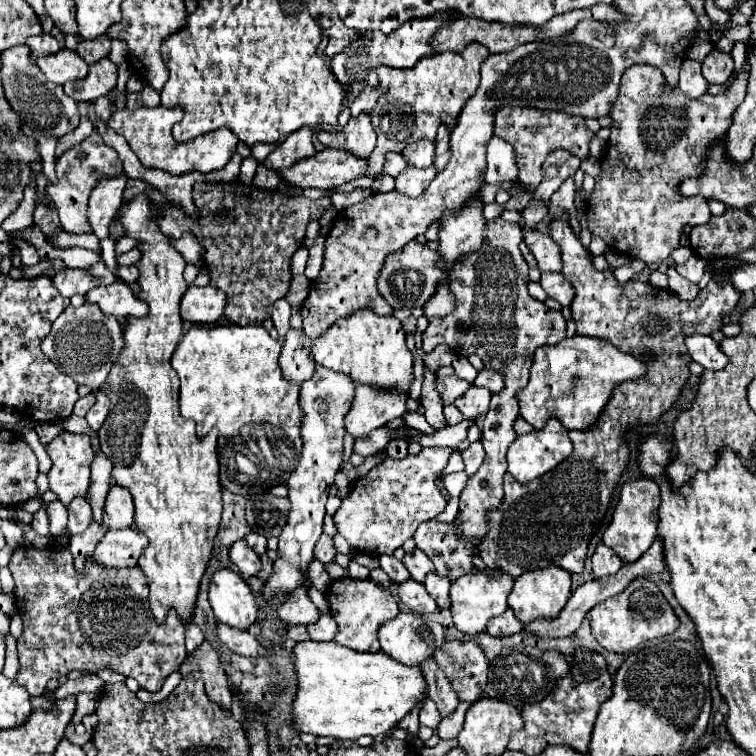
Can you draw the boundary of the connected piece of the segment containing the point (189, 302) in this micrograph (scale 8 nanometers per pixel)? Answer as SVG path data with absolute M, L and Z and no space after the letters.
M188 286L180 302L182 320L192 324L214 324L224 314L226 294L214 286Z

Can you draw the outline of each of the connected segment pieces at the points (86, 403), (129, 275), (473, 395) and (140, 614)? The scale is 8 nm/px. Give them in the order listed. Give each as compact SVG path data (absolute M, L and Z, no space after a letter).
M94 392L82 396L82 398L74 404L74 414L76 414L76 416L86 416L86 412L92 408L92 404L94 404Z
M118 266L116 274L118 274L120 280L124 280L128 284L134 284L136 278L138 278L138 268L136 266Z
M470 386L464 396L460 396L454 406L464 414L466 420L476 420L478 416L484 416L490 406L490 390Z
M28 546L20 554L16 548L8 568L16 582L14 596L24 622L24 632L18 638L20 670L16 680L30 692L30 696L42 696L48 680L62 678L70 670L100 672L102 668L122 672L124 676L138 680L140 688L156 692L162 688L164 678L178 670L178 666L184 662L184 656L188 656L184 646L184 626L176 612L168 612L164 624L156 624L148 604L146 576L138 566L108 570L102 564L96 564L96 560L88 560L84 572L76 572L72 554L68 554L66 548L60 550L56 546L48 546L40 550Z

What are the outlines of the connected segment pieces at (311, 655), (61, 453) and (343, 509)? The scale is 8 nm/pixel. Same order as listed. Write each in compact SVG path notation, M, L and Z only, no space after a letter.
M298 642L292 650L292 662L298 682L298 692L292 702L292 728L300 734L308 732L314 736L332 736L336 740L358 740L364 734L376 738L400 722L426 690L424 674L418 668L404 666L382 652L356 652L336 642Z
M62 432L46 444L46 450L52 460L52 468L48 472L50 490L58 494L64 506L68 506L74 496L84 496L90 484L90 436Z
M422 448L416 456L400 460L386 458L382 464L374 466L364 478L354 482L350 494L334 514L338 534L342 534L358 552L376 556L392 554L422 522L436 518L444 510L446 500L434 484L434 476L446 468L454 450L456 448Z

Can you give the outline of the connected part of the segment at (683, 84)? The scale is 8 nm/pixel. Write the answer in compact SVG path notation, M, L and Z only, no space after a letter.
M690 58L684 60L684 64L680 68L680 84L678 84L678 88L688 98L700 98L706 92L708 82L704 80L704 76L700 72L700 62L698 60L690 60Z

